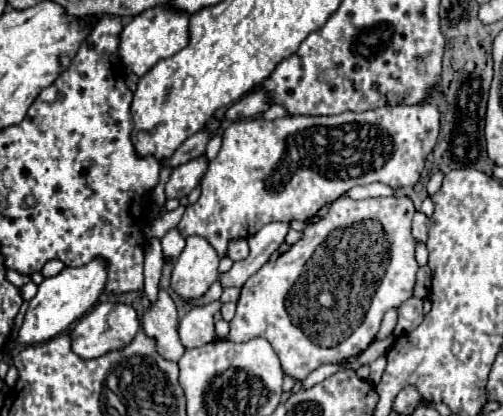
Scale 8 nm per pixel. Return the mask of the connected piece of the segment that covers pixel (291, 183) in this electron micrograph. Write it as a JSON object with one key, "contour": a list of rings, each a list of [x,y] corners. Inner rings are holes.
{"contour":[[[429,103],[429,105],[411,105],[411,107],[385,105],[385,107],[379,107],[379,109],[365,111],[365,113],[343,111],[339,115],[329,115],[329,117],[281,117],[281,119],[273,119],[273,121],[265,121],[261,117],[255,117],[255,119],[247,119],[247,121],[235,121],[235,123],[231,123],[231,127],[227,127],[223,131],[223,145],[221,145],[217,157],[209,163],[209,169],[207,169],[207,173],[205,173],[205,177],[201,181],[201,197],[197,199],[195,205],[185,209],[183,219],[179,221],[177,229],[179,229],[179,233],[183,237],[189,237],[189,235],[205,237],[215,247],[215,251],[221,257],[225,257],[227,255],[227,245],[229,245],[231,239],[241,239],[241,237],[255,235],[265,223],[271,223],[271,221],[287,221],[287,223],[293,221],[293,219],[305,221],[307,217],[317,213],[319,207],[323,207],[329,201],[339,199],[341,193],[345,193],[347,189],[351,189],[355,185],[369,185],[369,183],[375,183],[375,181],[381,181],[381,183],[385,183],[385,185],[389,185],[393,189],[415,185],[419,181],[419,175],[421,175],[423,167],[425,167],[427,155],[433,151],[433,147],[437,143],[437,135],[439,135],[439,109],[433,103]]]}

